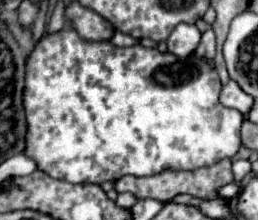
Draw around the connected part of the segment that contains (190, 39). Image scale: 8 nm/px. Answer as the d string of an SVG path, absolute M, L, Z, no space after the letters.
M178 24L166 40L168 52L172 52L180 58L192 56L194 50L198 48L198 42L200 42L200 30L190 24Z

